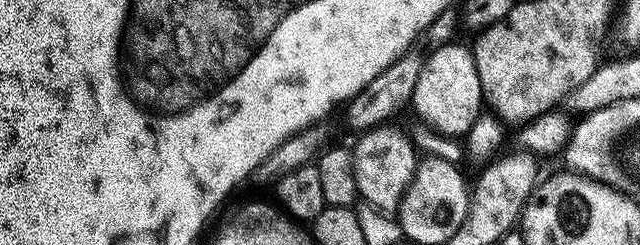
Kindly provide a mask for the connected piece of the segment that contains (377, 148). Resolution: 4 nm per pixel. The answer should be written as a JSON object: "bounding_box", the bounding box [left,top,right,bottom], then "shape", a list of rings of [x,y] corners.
{"bounding_box":[354,125,418,213],"shape":[[[382,125],[377,129],[369,129],[359,136],[354,146],[354,165],[358,195],[367,206],[378,211],[392,213],[404,200],[412,179],[416,176],[418,166],[417,148],[407,134],[391,131],[390,126]]]}

